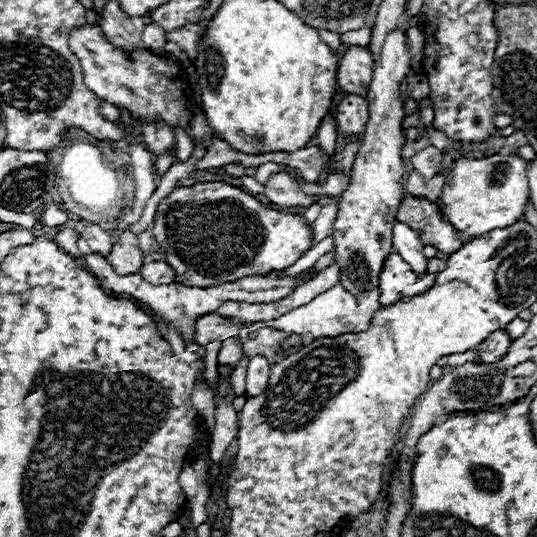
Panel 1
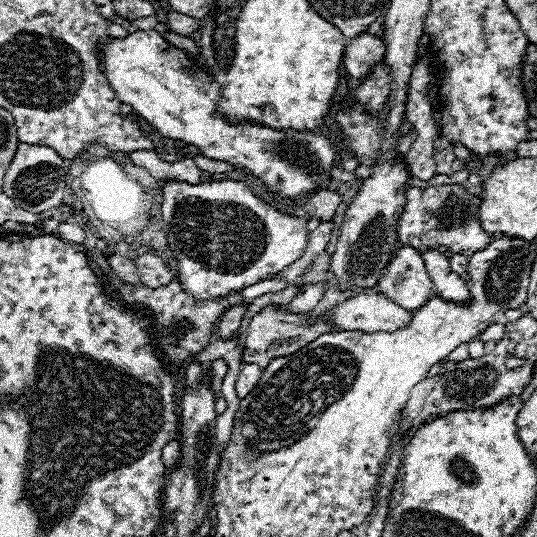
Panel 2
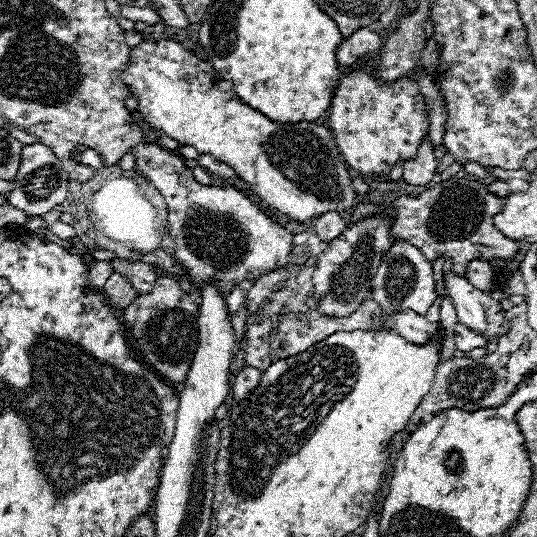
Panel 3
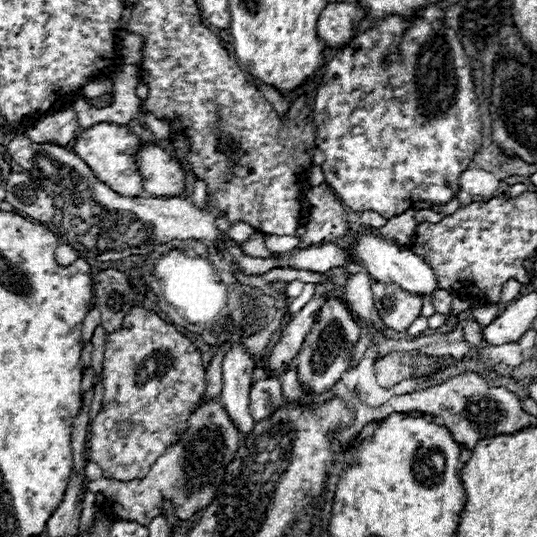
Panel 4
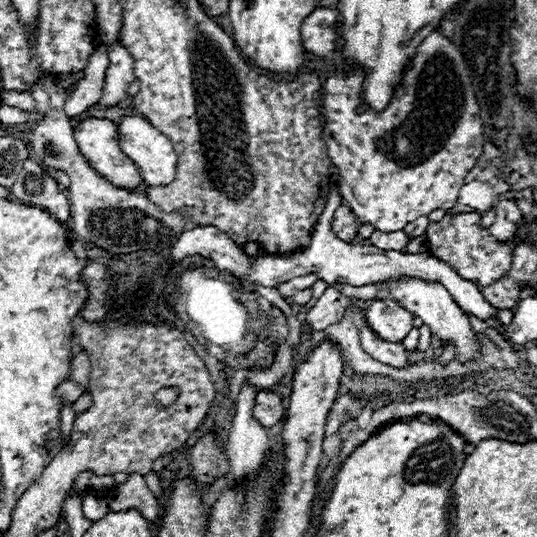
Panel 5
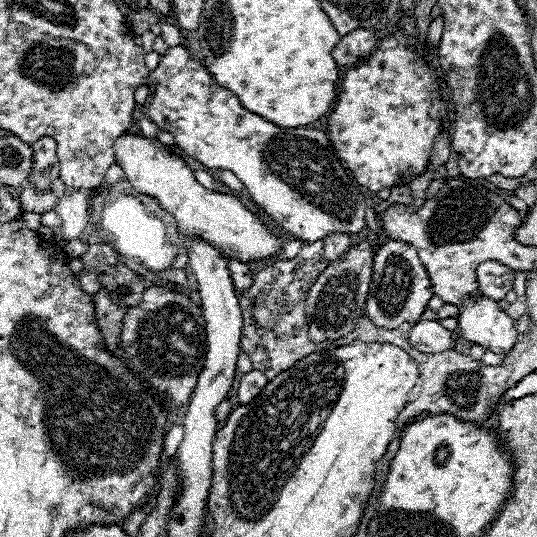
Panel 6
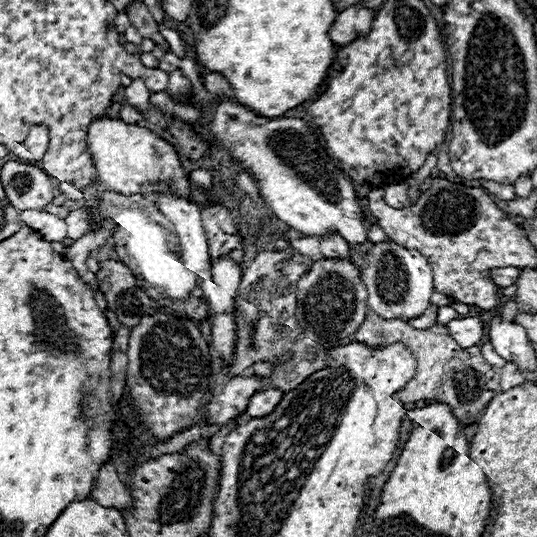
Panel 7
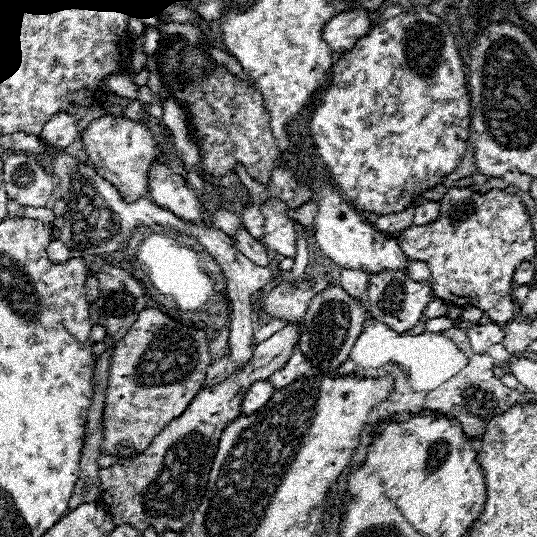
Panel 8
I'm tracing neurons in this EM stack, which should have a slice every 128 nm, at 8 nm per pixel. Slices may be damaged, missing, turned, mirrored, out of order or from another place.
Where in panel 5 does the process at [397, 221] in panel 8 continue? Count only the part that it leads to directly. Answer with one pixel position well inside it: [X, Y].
[385, 241]

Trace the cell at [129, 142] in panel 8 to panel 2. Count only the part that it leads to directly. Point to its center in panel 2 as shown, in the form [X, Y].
[224, 239]

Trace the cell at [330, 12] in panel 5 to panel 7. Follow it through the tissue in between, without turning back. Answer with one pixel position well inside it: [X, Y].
[351, 24]

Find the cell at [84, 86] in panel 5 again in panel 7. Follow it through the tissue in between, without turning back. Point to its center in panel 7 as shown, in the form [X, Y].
[38, 139]

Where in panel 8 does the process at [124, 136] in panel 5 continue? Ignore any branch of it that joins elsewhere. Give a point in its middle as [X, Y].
[167, 189]

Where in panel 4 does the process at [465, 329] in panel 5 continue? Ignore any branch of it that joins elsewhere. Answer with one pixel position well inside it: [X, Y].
[388, 262]

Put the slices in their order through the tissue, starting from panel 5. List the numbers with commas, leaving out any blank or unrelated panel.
5, 4, 8, 7, 6, 3, 2, 1

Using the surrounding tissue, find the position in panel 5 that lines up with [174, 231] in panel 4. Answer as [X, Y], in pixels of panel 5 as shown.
[176, 231]

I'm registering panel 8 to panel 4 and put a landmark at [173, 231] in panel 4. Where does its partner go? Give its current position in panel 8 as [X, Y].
[170, 231]

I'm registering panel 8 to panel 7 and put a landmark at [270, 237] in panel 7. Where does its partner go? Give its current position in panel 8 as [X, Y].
[286, 253]

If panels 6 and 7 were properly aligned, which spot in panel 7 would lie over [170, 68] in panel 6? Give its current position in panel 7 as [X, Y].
[156, 57]

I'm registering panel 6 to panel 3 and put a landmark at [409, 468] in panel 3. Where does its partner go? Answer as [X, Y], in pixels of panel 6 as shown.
[404, 470]

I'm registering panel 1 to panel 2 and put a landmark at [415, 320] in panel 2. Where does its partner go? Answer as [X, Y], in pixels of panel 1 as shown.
[425, 316]

